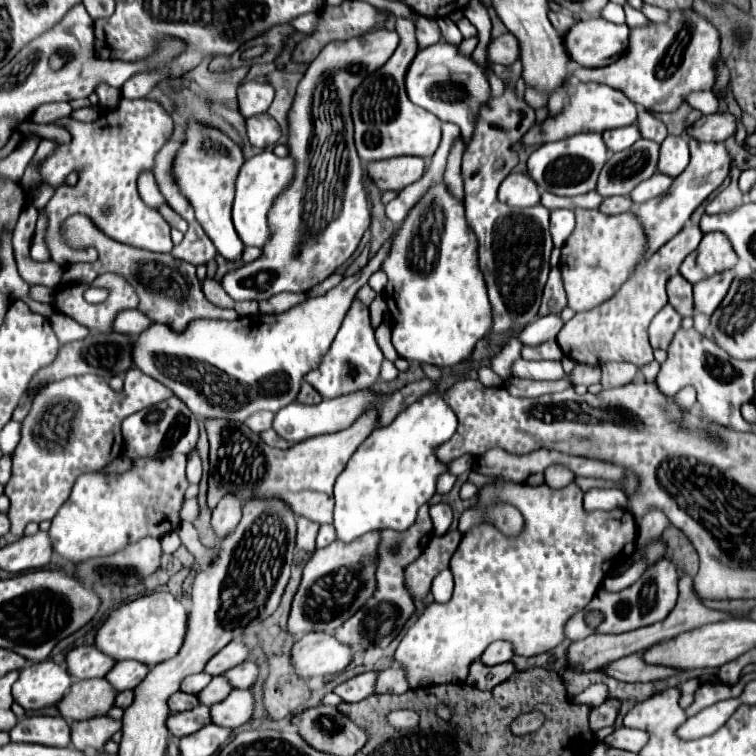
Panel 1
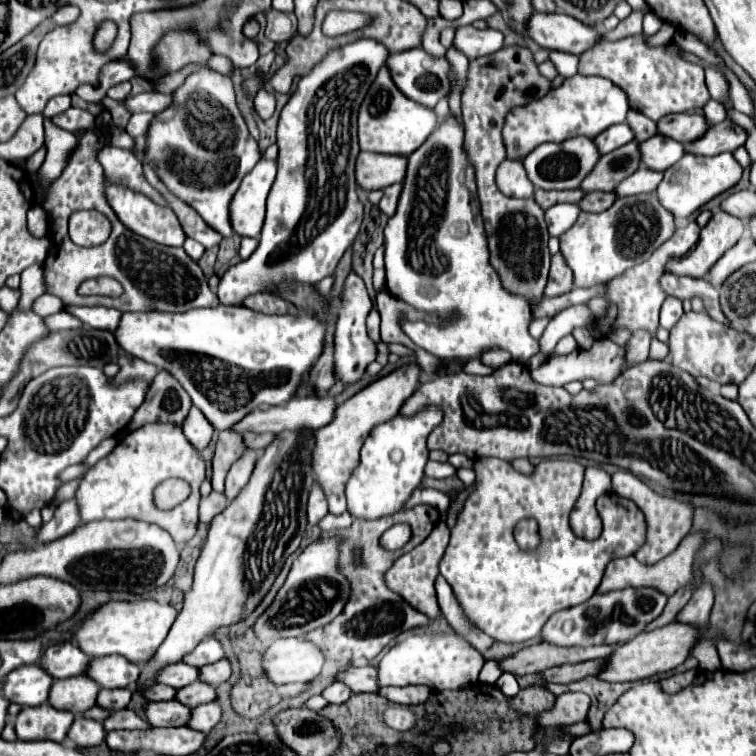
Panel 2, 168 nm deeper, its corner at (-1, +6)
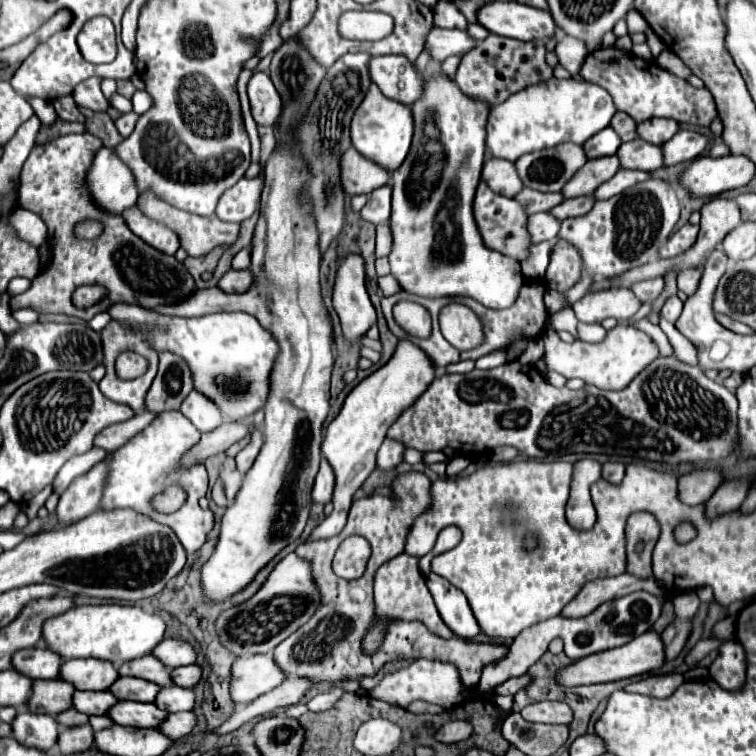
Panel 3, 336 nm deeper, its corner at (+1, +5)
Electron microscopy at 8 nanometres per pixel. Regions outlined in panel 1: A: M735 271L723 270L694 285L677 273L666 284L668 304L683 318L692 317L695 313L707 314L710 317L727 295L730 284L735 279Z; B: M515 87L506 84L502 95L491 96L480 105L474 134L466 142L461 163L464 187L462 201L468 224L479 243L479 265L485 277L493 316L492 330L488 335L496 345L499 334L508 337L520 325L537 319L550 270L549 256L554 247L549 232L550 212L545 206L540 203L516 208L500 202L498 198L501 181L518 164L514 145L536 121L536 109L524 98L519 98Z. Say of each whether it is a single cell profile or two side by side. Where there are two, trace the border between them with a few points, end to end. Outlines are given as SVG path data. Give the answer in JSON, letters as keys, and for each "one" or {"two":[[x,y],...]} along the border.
{"A":{"two":[[693,285],[693,309],[695,312]]},"B":"one"}

